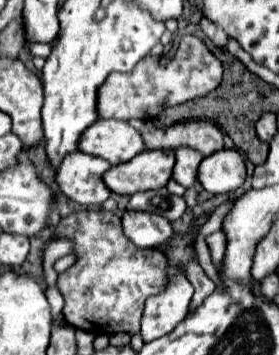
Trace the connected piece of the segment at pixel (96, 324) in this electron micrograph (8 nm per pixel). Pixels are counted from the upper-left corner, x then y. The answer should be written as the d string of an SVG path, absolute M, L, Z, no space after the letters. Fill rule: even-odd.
M83 210L83 212L73 212L73 214L61 218L51 240L59 240L59 238L71 240L73 242L71 254L77 256L75 264L71 268L67 268L63 274L59 274L59 278L57 278L57 288L65 300L63 318L67 320L67 324L71 324L79 330L83 328L95 336L99 336L99 334L113 336L119 332L129 332L129 334L139 332L139 322L143 316L143 302L149 296L159 294L159 290L163 290L163 286L165 286L167 258L163 258L163 252L157 248L135 248L123 236L119 216L115 216L113 212L107 212L107 210Z

